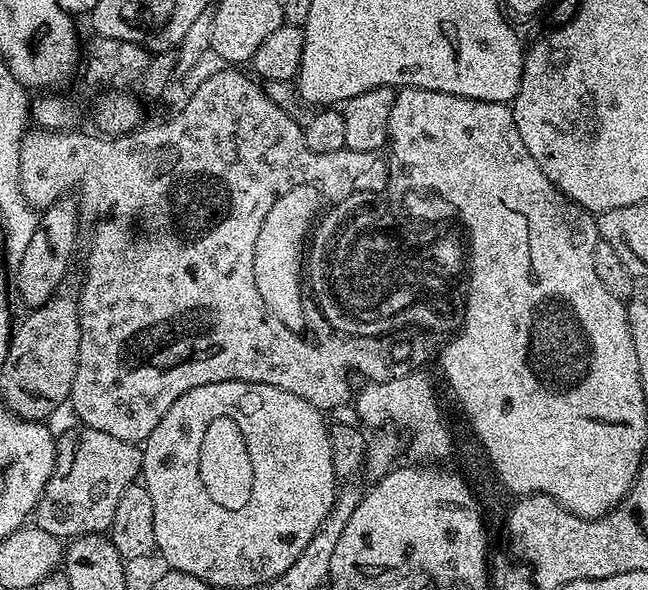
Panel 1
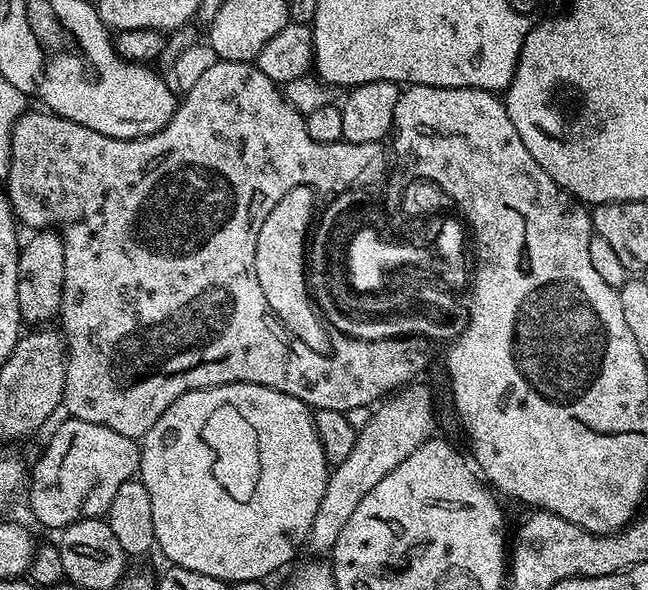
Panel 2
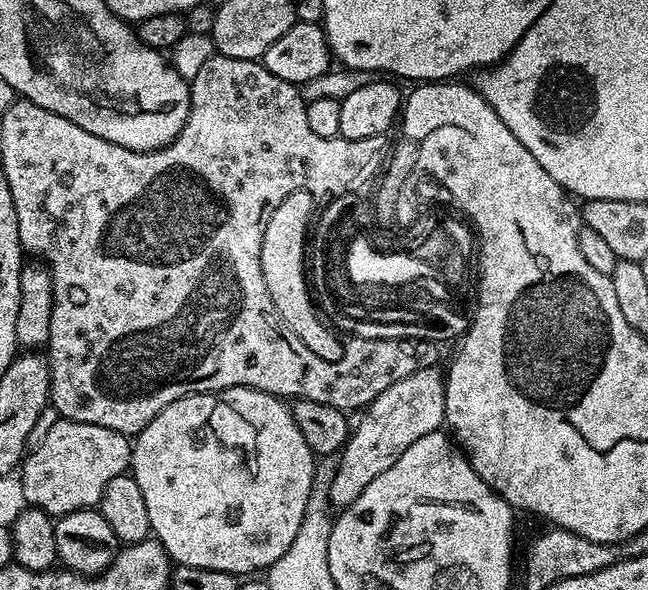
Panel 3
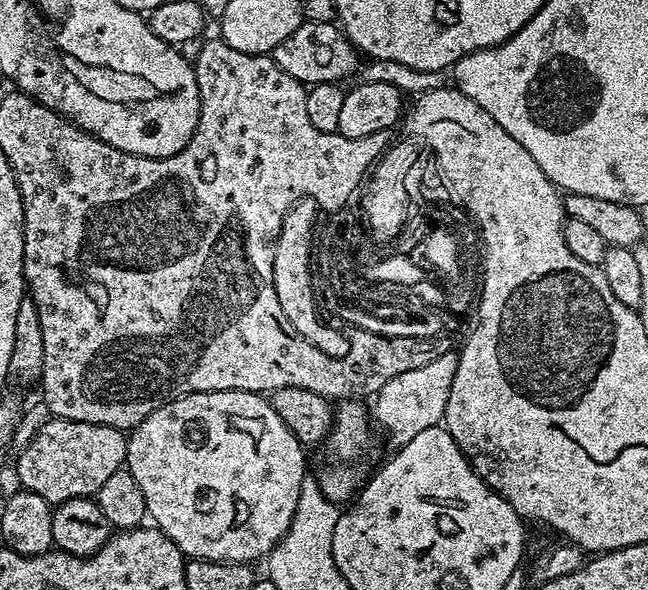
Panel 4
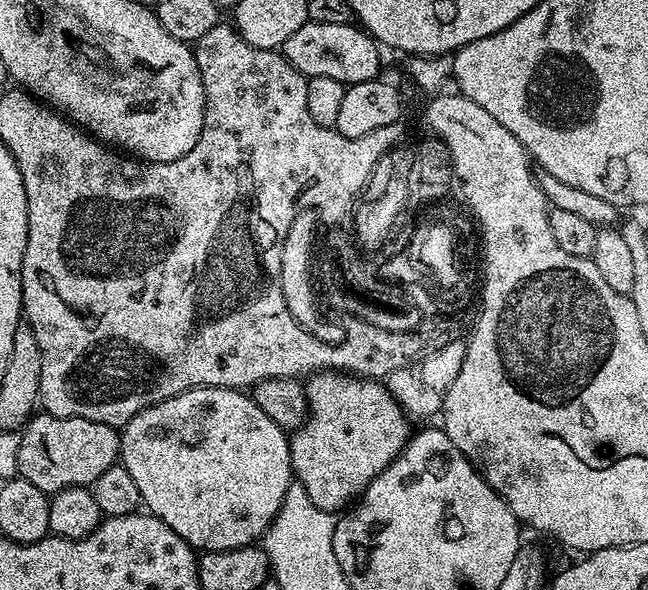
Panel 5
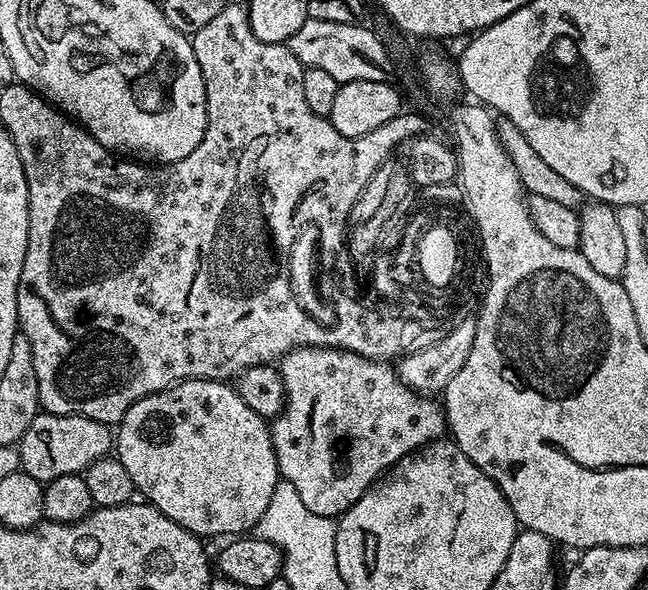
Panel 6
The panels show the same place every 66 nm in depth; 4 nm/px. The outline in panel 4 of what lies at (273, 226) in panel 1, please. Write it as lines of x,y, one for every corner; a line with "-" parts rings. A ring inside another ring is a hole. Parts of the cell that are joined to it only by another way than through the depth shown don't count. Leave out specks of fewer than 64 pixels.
312,197
299,200
287,212
287,216
280,228
280,236
276,240
274,288
278,296
278,302
281,303
282,312
286,318
290,319
290,324
294,326
298,334
306,338
318,350
322,350
328,357
340,358
345,357
347,351
350,350
351,337
346,332
344,334
330,324
324,324
318,316
318,310
316,308
317,297
314,289
312,252
310,256
310,250
312,248
313,251
314,248
314,235
317,227
316,214
319,214
319,212
319,205

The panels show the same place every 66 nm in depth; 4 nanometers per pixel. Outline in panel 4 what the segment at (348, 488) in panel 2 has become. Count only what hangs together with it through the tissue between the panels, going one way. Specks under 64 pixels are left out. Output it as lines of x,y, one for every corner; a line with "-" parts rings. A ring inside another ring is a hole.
450,350
442,354
442,358
434,358
426,362
426,366
418,366
418,370
406,370
406,374
398,374
398,378
390,378
386,386
377,392
371,405
370,416
382,431
388,435
393,449
401,448
410,438
414,438
422,430
437,427
444,419
446,402
450,398
450,386
454,382
454,374
458,370
458,356

